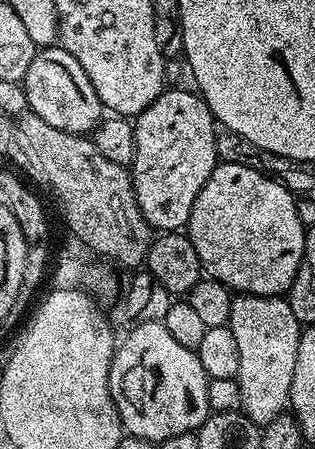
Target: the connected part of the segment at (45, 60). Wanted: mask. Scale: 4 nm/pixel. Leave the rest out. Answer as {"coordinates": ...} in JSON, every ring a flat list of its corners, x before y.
{"coordinates":[[62,45,39,48,21,85,27,97,28,111,41,116,45,124,61,128,61,132,90,135,104,117,105,107,97,92,93,92,93,84,89,84,85,68,81,68,81,64,77,64,77,60,73,60,73,56,69,56,69,52]]}

